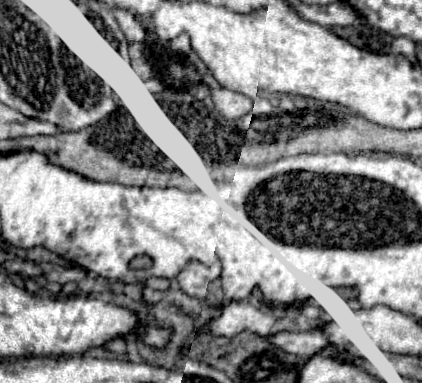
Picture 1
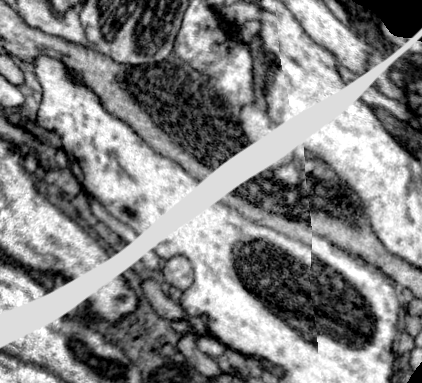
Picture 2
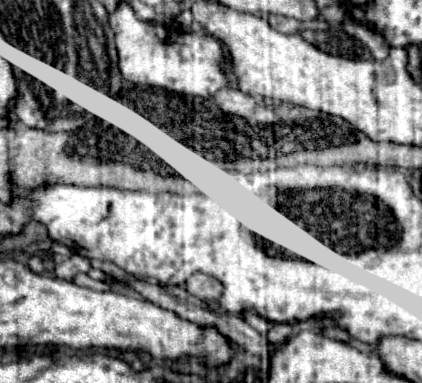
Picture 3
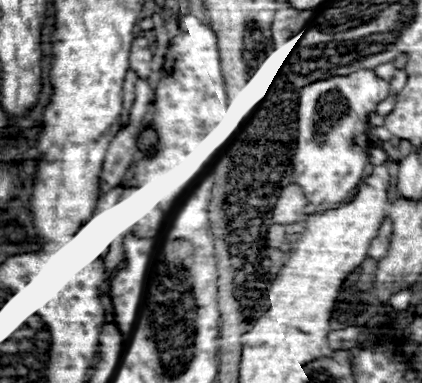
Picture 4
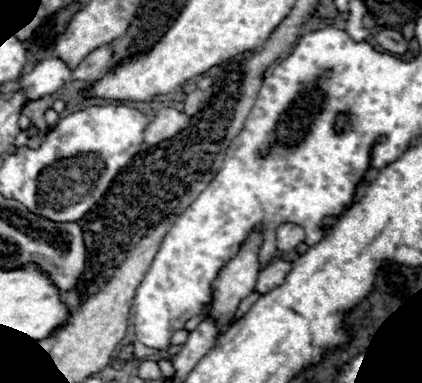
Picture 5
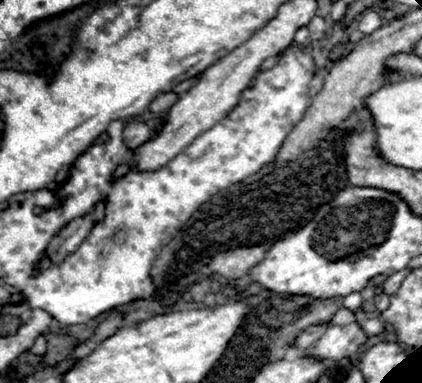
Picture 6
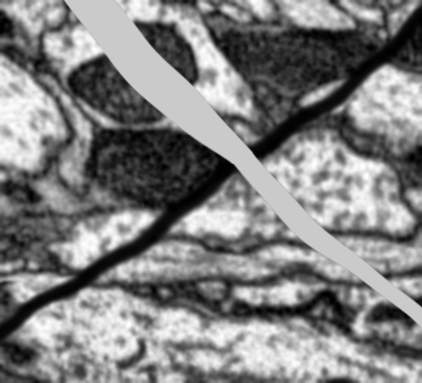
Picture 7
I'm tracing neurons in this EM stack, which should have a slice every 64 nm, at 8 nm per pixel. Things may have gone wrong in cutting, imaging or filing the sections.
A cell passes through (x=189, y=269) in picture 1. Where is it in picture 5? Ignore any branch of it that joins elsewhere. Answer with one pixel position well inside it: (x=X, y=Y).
(x=289, y=236)

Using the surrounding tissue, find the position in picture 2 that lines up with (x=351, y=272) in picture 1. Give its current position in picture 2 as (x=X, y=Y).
(x=288, y=354)

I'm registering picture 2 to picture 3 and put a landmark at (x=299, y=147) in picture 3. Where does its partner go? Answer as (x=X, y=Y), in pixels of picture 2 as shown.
(x=302, y=223)

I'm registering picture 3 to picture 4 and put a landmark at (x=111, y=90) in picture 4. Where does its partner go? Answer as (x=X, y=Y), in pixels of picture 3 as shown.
(x=100, y=301)

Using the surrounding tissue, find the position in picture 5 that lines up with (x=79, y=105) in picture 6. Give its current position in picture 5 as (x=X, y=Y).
(x=356, y=252)

